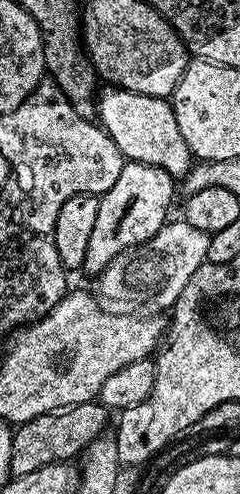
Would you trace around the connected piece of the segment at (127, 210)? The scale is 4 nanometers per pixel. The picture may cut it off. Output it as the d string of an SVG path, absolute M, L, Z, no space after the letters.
M140 162L123 165L117 184L99 198L97 220L93 224L93 233L89 235L89 252L85 252L82 269L98 276L114 258L149 241L161 227L167 225L167 213L171 210L175 190L177 194L176 179L161 168Z

